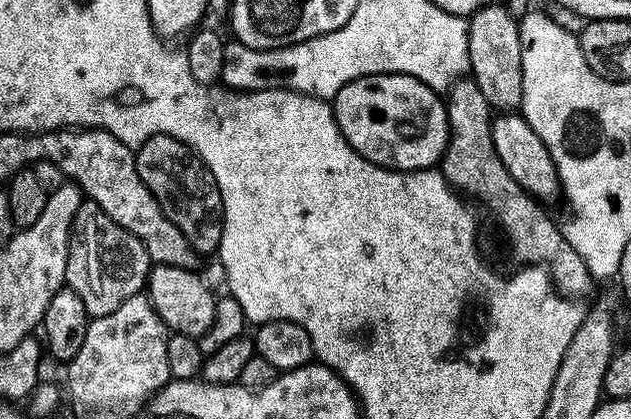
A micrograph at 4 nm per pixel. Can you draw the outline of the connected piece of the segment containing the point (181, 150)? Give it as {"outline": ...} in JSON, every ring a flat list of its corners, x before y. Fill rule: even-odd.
{"outline":[[150,136,140,148,134,149,134,154,137,174,141,178,141,182,145,182,149,194,153,194,153,198,157,198,165,218,169,218,169,222,173,222,173,226,177,226,177,230,181,230,181,234,185,234,189,246,193,246,196,254,218,253,223,233,223,203,221,194,217,190,217,182,202,158,187,144,182,144,180,140,172,136]]}

